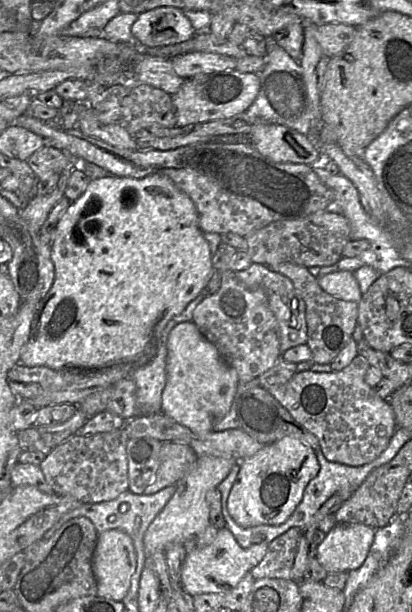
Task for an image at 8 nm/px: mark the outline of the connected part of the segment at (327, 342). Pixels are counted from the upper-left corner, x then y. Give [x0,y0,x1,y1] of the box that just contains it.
[268,262,358,364]

